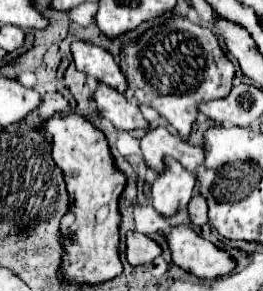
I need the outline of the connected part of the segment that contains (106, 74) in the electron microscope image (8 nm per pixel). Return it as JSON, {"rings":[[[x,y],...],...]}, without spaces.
{"rings":[[[84,41],[72,43],[72,57],[76,63],[76,69],[92,75],[98,83],[104,83],[118,93],[126,91],[126,79],[118,67],[118,61],[102,47],[88,45]]]}

